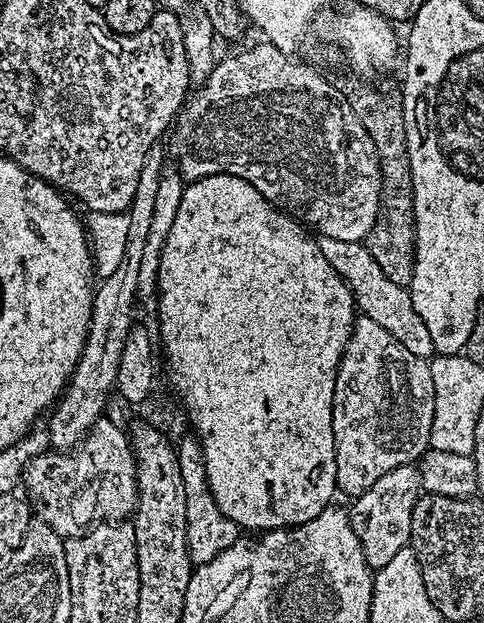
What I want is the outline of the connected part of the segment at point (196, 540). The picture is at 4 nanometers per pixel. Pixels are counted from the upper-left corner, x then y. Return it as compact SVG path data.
M188 435L178 441L178 467L182 475L182 487L186 493L186 547L188 548L188 558L192 560L193 566L210 563L226 547L230 547L239 541L242 530L239 525L235 525L230 518L222 515L222 511L214 503L212 492L208 490L208 476L204 467L204 453L199 441L195 436Z

